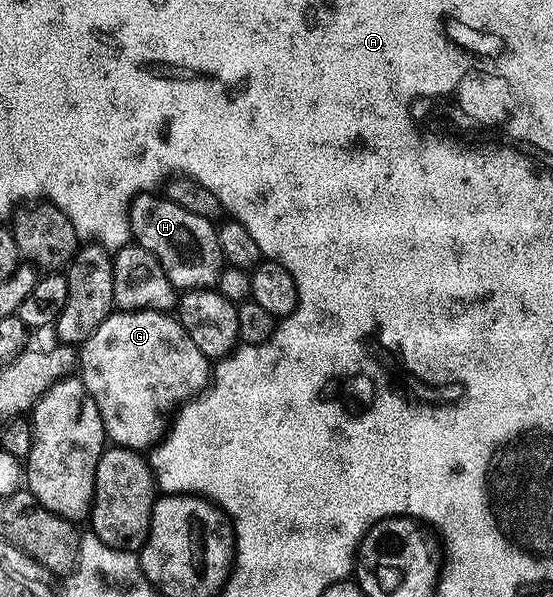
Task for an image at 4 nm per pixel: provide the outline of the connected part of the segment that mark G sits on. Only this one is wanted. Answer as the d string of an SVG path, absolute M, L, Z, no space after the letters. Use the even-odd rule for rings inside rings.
M118 309L112 310L109 317L105 317L105 321L101 321L101 325L91 336L85 340L77 351L77 375L82 379L85 389L89 393L89 397L93 397L93 401L97 405L97 413L101 413L101 421L103 428L107 434L108 440L114 446L128 447L130 451L140 453L146 452L164 434L165 419L163 423L163 414L170 407L176 408L187 402L188 399L199 394L208 386L209 378L213 370L212 364L201 353L201 349L197 349L197 345L193 345L193 341L189 338L189 333L185 333L185 329L180 325L178 318L174 314L166 311L121 311Z

